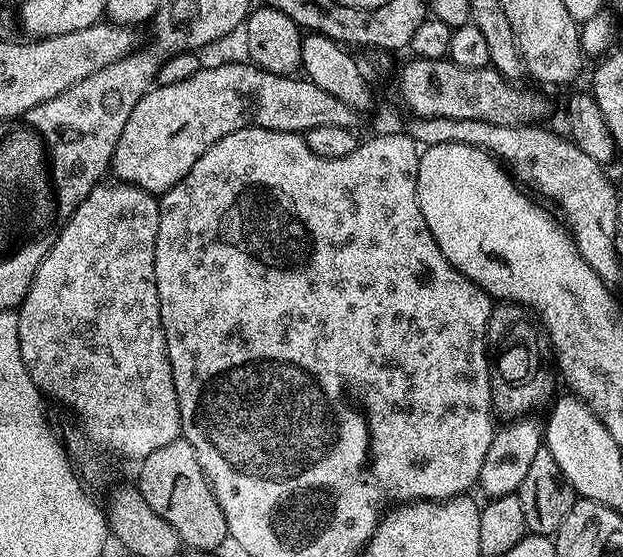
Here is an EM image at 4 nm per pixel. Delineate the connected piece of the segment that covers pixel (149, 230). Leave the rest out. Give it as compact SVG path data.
M98 183L93 186L93 190L83 199L83 203L79 203L79 207L69 216L69 222L62 227L51 251L47 251L43 263L39 263L31 287L16 310L19 351L37 388L42 394L49 396L50 393L55 400L62 401L77 416L77 421L81 424L81 429L86 433L90 442L113 446L113 449L118 452L117 457L121 459L124 457L143 459L159 451L159 447L167 447L167 443L178 440L182 436L179 399L175 391L175 379L171 375L171 363L165 350L165 332L161 322L159 291L155 283L155 243L159 235L161 207L158 198L146 189L136 189L134 185L124 183L105 184Z

